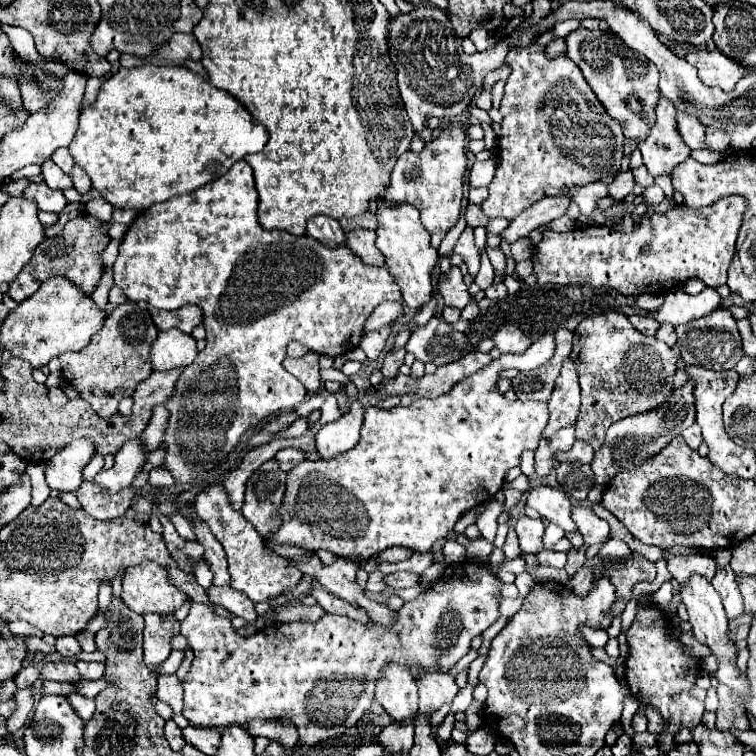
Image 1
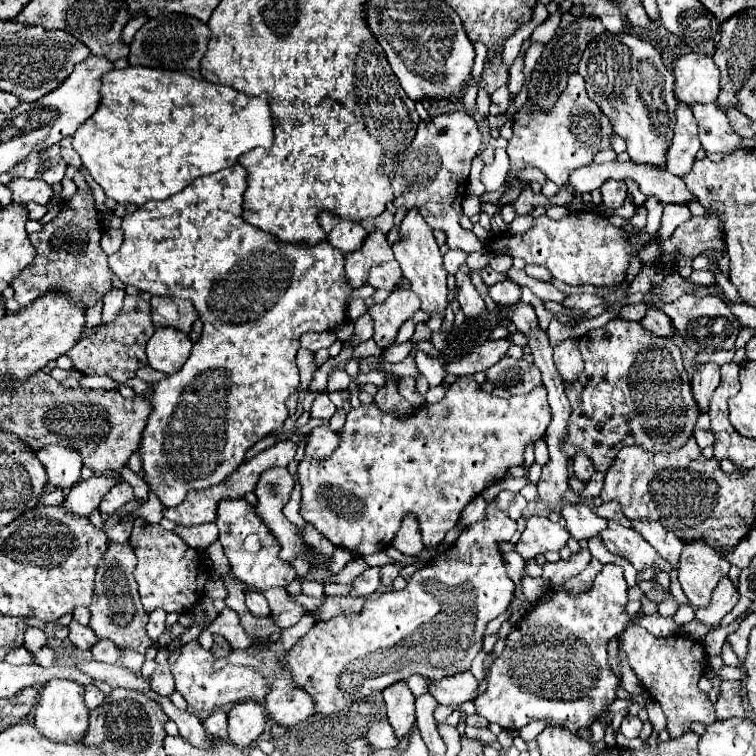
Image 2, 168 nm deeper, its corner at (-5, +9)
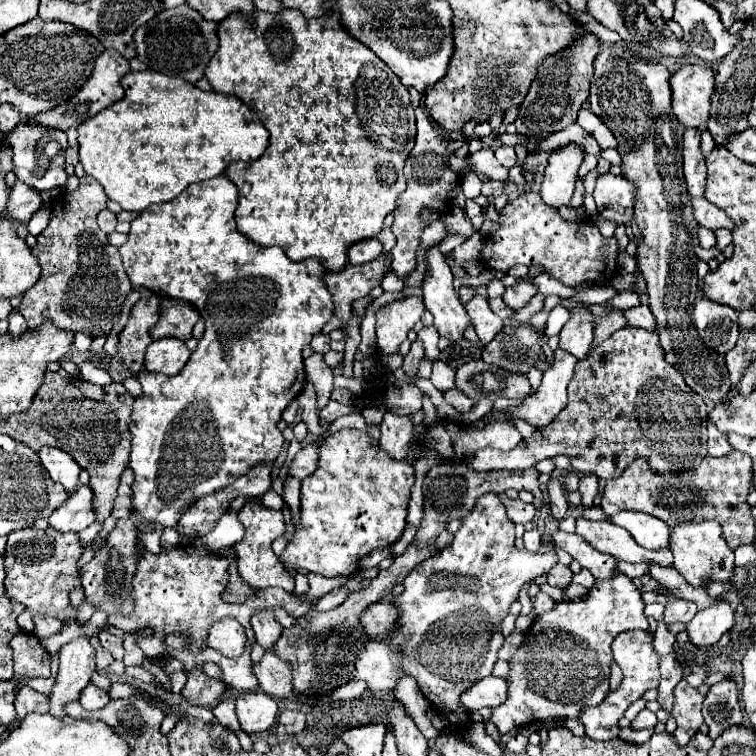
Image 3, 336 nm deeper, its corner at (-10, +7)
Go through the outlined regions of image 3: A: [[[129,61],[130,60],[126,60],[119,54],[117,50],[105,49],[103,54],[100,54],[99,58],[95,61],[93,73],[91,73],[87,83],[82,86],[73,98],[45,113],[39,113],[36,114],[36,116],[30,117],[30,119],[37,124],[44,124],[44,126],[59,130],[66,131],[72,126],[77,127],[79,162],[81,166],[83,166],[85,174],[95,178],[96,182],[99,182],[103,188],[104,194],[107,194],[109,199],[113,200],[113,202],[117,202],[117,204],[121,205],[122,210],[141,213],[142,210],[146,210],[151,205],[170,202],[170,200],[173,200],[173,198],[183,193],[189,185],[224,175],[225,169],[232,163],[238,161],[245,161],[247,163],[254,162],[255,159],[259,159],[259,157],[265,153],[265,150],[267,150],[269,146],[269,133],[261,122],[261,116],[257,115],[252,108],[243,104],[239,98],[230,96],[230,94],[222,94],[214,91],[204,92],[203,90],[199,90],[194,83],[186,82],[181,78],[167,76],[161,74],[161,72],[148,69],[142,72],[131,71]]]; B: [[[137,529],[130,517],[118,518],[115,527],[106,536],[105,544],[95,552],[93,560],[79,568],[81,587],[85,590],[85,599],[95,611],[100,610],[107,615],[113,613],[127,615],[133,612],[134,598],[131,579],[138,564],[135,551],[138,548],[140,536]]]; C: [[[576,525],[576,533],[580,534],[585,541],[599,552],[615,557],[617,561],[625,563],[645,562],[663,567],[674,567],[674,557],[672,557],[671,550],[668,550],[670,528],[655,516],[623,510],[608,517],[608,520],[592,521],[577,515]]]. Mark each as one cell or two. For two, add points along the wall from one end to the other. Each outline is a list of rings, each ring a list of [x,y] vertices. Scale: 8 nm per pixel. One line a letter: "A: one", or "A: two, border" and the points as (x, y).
A: two, border (130, 71), (120, 80), (123, 95), (117, 101), (81, 121), (76, 126)
B: one
C: two, border (607, 521), (620, 525), (638, 543), (645, 547), (667, 549)

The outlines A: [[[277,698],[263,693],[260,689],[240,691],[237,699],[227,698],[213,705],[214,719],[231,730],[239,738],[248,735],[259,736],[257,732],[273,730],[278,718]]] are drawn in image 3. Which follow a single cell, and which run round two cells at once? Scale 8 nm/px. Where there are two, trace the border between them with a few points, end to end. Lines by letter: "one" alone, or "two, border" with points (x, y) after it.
A: two, border (234, 700), (235, 714), (239, 725), (244, 730)

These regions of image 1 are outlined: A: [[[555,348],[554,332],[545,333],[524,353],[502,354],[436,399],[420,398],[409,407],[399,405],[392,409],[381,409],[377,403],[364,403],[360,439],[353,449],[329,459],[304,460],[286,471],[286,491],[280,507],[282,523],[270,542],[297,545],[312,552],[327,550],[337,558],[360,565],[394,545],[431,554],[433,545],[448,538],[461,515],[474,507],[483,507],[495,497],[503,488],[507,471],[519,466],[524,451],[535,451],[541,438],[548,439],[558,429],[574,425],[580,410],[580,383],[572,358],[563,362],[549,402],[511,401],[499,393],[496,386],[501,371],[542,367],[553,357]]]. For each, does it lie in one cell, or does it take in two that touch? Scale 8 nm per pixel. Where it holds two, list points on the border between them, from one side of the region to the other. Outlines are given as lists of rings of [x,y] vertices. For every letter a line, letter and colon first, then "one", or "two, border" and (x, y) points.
A: two, border (548, 402), (547, 409), (549, 415), (540, 435), (542, 437)

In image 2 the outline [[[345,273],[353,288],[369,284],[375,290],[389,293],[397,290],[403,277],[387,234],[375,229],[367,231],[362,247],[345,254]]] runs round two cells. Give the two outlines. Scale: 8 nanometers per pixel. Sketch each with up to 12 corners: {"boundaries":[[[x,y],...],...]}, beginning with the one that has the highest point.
{"boundaries":[[[381,230],[367,231],[362,247],[345,254],[353,288],[366,283],[370,267],[394,253]],[[396,259],[370,267],[365,284],[392,293],[403,272]]]}

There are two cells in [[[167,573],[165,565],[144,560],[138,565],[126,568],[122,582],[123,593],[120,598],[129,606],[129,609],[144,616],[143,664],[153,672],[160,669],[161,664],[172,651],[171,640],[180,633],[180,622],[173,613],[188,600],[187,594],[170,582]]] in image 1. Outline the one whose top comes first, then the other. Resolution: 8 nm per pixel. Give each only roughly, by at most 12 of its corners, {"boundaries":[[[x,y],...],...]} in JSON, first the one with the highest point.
{"boundaries":[[[167,567],[126,568],[121,599],[135,613],[171,615],[188,600]],[[144,615],[143,664],[157,672],[180,622]]]}

